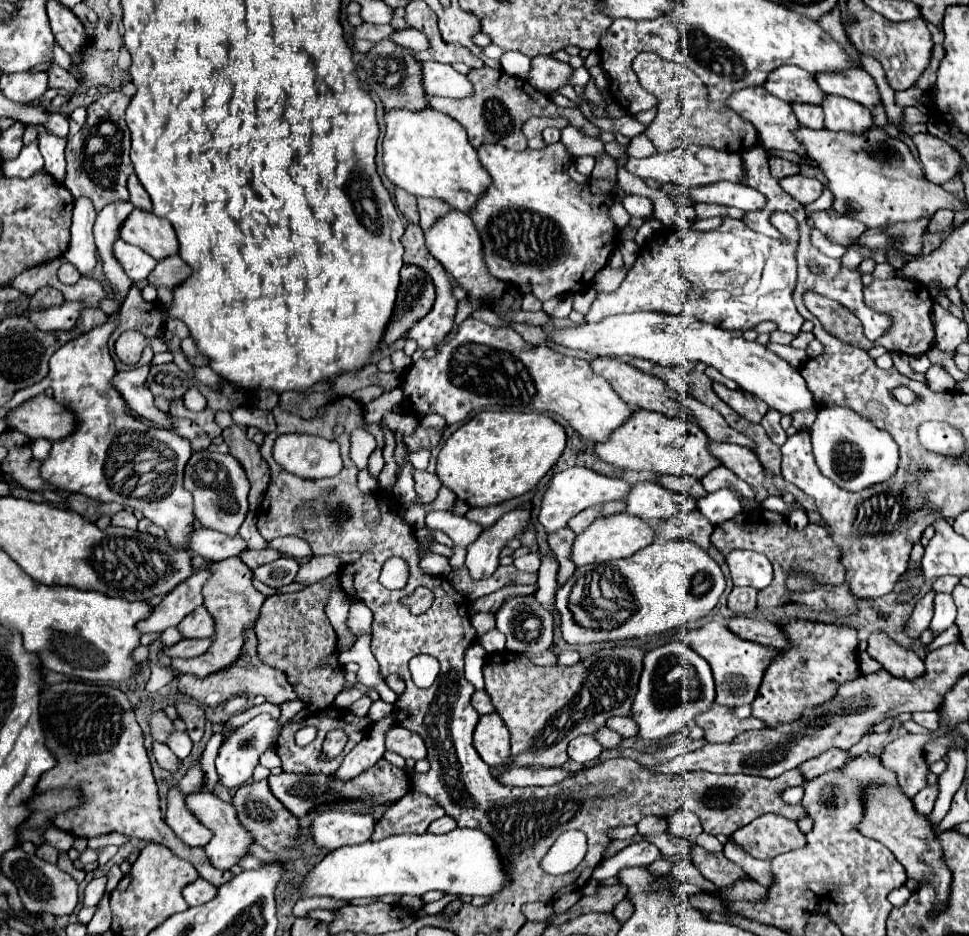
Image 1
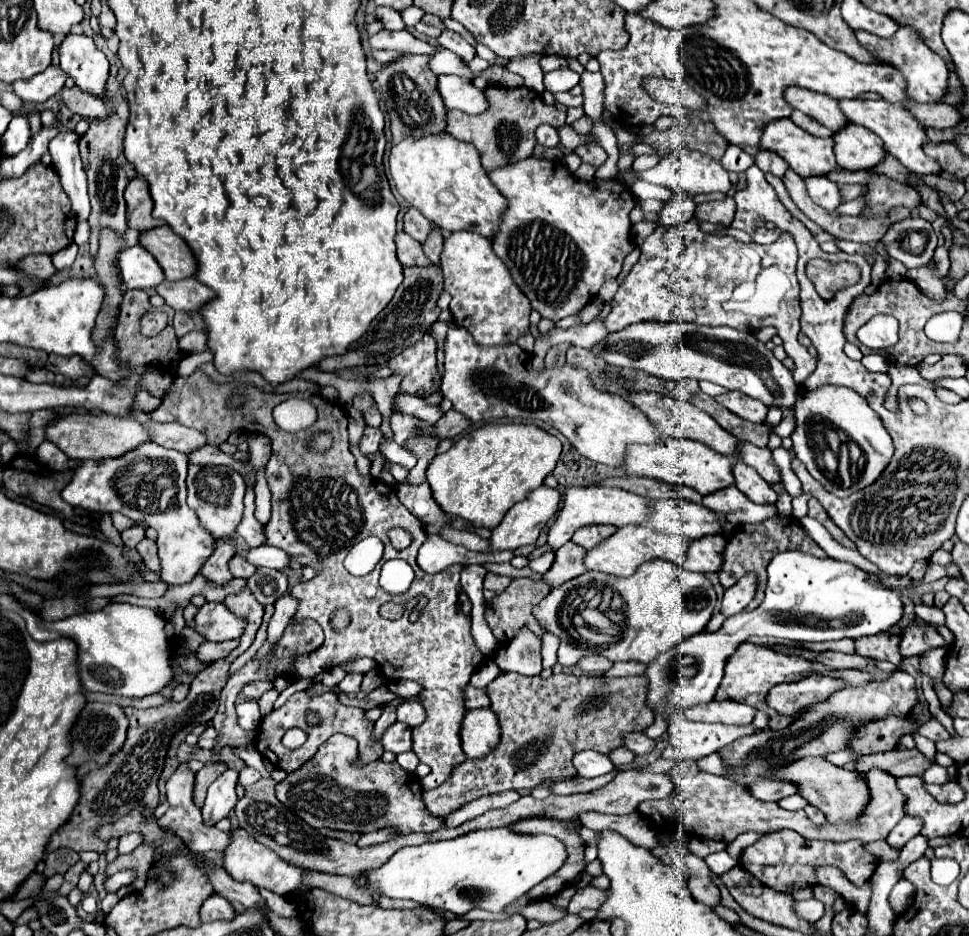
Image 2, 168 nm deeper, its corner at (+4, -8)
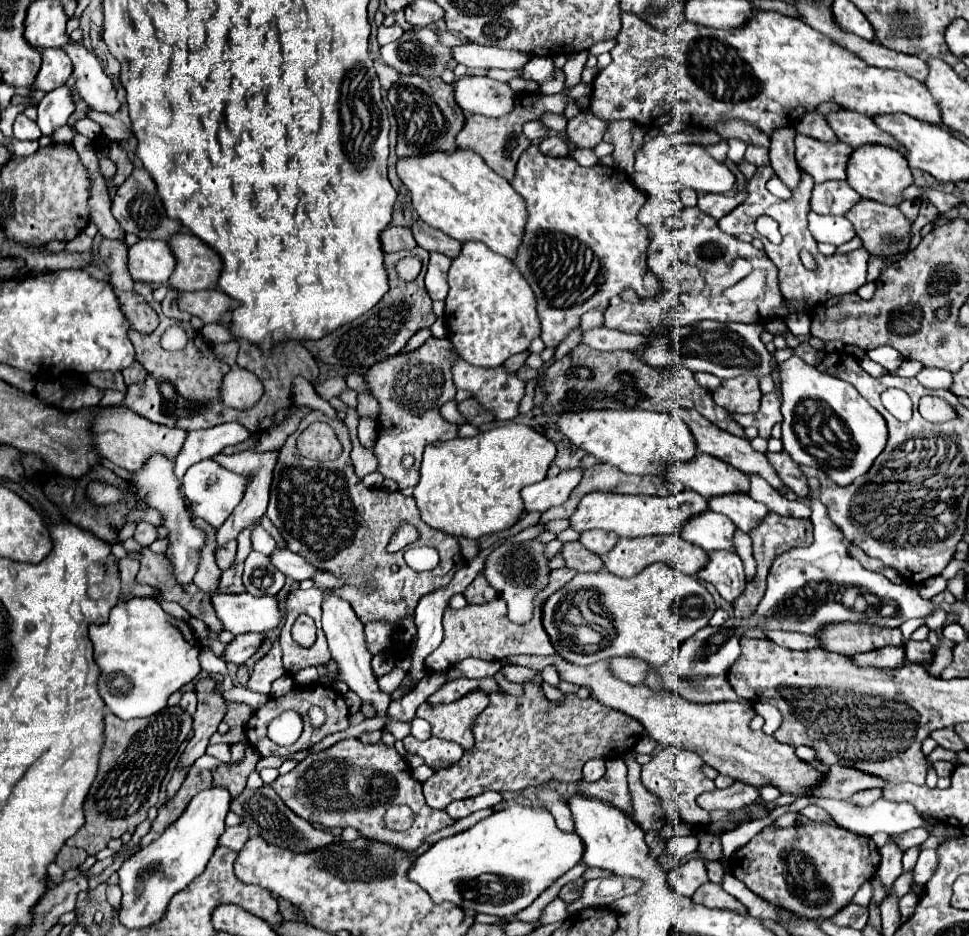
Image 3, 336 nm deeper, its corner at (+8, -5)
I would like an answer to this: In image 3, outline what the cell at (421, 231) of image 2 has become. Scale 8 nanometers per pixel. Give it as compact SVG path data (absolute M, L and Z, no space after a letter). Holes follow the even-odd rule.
M415 220L411 230L413 230L413 236L415 236L417 244L421 248L429 250L429 252L437 250L437 252L443 252L449 258L455 258L459 254L459 250L461 250L461 242L449 238L445 232L437 230L437 228L431 228L429 224L425 224L421 220Z

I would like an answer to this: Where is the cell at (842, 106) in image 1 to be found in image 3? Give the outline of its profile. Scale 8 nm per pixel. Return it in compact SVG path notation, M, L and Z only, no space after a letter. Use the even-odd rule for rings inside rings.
M857 146L857 150L853 150L849 156L847 182L863 198L895 206L899 202L901 190L913 184L913 176L901 150L893 150L891 146Z

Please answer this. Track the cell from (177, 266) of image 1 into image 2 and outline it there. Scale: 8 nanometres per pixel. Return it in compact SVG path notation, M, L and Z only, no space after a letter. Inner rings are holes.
M189 277L185 281L163 281L157 287L157 293L175 311L195 311L195 313L207 305L205 301L213 301L215 297L215 293L207 285L199 283L195 277Z

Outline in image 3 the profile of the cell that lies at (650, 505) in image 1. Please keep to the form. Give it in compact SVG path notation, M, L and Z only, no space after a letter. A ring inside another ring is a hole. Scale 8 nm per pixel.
M705 510L705 514L697 514L697 518L689 518L689 522L681 526L681 536L707 552L733 550L733 530L735 526L729 522L729 518L713 510Z

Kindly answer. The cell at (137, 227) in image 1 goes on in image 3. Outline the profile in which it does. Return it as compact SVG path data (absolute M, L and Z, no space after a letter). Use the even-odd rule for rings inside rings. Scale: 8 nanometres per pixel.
M177 234L167 242L177 266L169 278L169 286L175 290L207 290L217 288L221 272L221 258L205 242L193 234Z

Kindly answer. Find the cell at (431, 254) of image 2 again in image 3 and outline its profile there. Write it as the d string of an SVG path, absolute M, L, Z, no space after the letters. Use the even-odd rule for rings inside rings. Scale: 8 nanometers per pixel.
M429 254L429 268L425 276L425 286L427 292L433 300L445 300L447 296L447 270L449 270L451 260L445 258L443 254Z

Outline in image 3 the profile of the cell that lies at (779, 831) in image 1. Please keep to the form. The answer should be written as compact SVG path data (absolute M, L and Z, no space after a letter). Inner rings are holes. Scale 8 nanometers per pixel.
M789 826L763 828L729 858L729 868L751 892L783 906L803 918L829 918L851 902L861 886L861 876L873 876L881 862L869 836L839 826Z

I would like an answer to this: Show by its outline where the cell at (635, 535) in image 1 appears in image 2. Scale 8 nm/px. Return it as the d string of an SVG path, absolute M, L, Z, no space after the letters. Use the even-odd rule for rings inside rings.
M629 525L625 529L617 529L615 537L609 537L609 541L603 541L601 545L597 545L597 549L587 551L585 565L587 565L587 569L609 573L615 577L629 577L637 571L637 567L641 563L651 561L651 559L665 559L665 561L673 561L677 565L683 565L687 559L687 547L689 547L687 537L659 533L655 529L641 527L641 525L637 525L637 527Z

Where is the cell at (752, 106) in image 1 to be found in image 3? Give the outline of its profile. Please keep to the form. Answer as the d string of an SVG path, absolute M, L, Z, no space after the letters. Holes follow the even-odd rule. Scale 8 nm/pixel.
M795 134L795 160L797 166L807 172L815 184L827 180L845 180L845 166L851 154L851 146L845 142L821 142Z

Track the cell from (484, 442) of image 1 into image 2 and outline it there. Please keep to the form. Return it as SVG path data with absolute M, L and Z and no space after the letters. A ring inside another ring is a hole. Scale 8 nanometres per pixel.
M493 423L479 427L471 431L469 435L461 437L453 447L445 453L437 453L433 461L427 467L427 483L431 485L433 499L437 505L447 513L455 517L463 517L475 527L485 527L485 529L495 529L505 513L519 501L527 497L529 491L537 489L543 485L543 479L555 469L557 459L561 455L561 441L547 431L535 427L535 425L525 425L525 423Z

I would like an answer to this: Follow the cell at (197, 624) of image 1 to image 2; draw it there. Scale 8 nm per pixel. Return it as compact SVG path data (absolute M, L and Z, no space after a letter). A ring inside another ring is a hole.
M205 603L197 617L197 633L205 635L207 641L227 641L243 635L247 627L245 617L237 617L223 603Z

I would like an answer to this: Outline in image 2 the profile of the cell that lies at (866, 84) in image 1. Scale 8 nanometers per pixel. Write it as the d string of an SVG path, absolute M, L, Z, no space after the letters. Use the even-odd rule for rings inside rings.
M849 99L849 101L839 101L841 109L845 115L849 115L849 121L853 121L855 125L861 125L869 131L873 131L875 135L879 135L885 141L885 149L897 157L909 171L917 173L917 175L929 175L941 173L941 167L935 159L927 157L923 147L929 141L927 137L927 129L913 117L913 113L901 105L889 105L887 101L861 101L861 99Z

